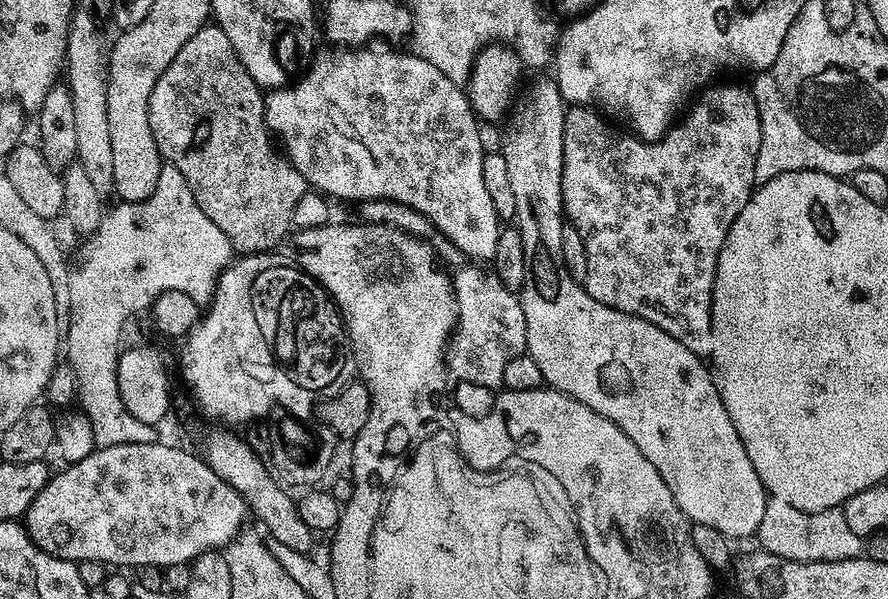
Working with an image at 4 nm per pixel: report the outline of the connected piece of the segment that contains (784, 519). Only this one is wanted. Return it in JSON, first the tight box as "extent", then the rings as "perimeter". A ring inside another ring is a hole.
{"extent":[758,499,854,564],"perimeter":[[[769,499],[766,518],[762,518],[758,533],[759,540],[759,547],[772,556],[781,556],[803,564],[842,562],[853,555],[851,544],[854,544],[854,540],[848,533],[843,511],[809,514],[789,508],[781,500]]]}

